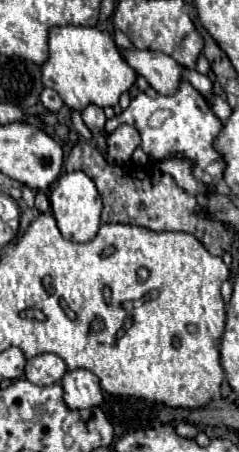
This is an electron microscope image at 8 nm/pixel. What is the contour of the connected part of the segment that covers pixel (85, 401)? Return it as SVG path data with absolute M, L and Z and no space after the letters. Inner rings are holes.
M86 369L68 371L62 379L64 401L70 409L90 409L98 407L104 401L100 379Z

